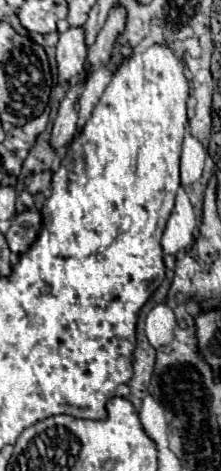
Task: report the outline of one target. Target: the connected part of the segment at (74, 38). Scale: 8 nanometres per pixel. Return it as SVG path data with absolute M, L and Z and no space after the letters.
M68 27L60 33L60 41L56 47L56 61L60 71L60 81L76 79L86 65L88 47L84 43L84 27Z

